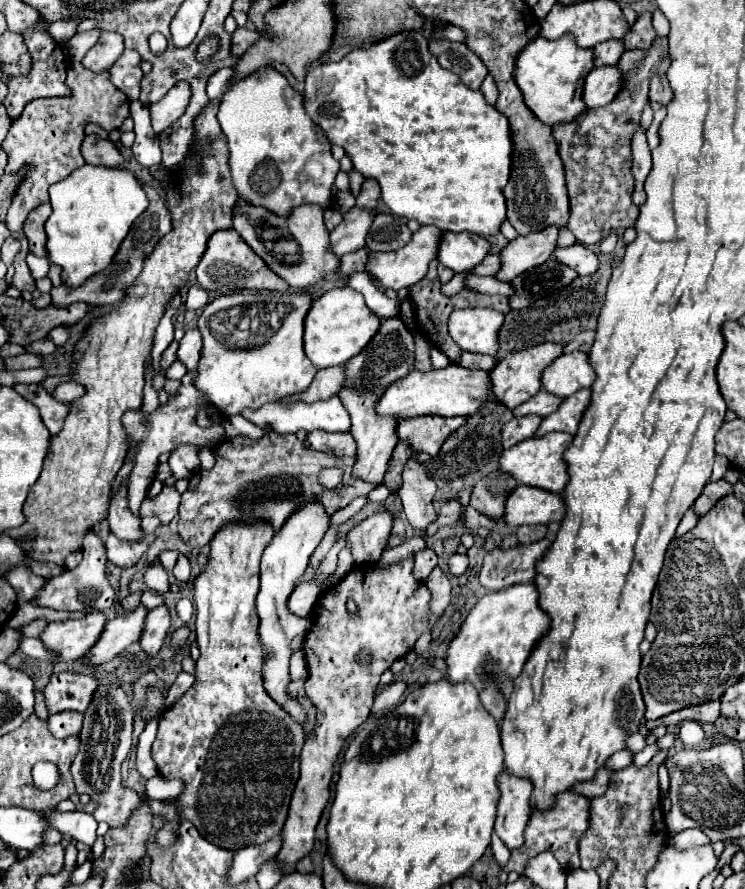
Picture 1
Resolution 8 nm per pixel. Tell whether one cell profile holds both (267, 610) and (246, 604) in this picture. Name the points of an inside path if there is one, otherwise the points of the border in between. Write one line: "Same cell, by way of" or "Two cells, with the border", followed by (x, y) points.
Two cells, with the border (261, 644), (258, 634), (260, 617), (257, 615), (256, 608), (256, 598), (260, 583), (260, 566), (264, 550), (272, 541), (275, 533)

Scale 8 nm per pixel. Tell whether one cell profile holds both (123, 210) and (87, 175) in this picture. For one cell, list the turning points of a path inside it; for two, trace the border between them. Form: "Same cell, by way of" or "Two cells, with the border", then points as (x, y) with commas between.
Same cell, by way of (100, 197)

